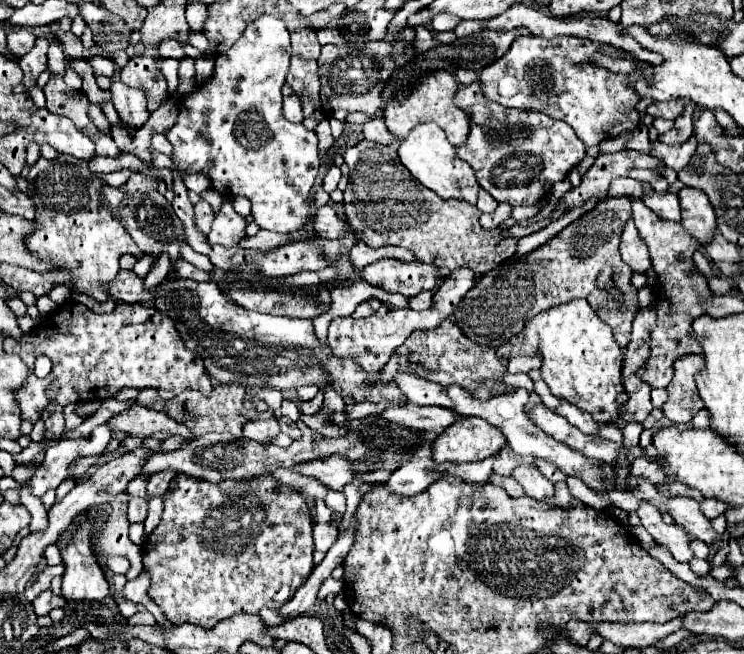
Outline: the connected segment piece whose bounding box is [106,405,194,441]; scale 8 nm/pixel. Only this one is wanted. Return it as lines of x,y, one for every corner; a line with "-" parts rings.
142,405
132,407
116,417
112,417
106,423
110,429
120,429
126,431
132,437
140,437
140,439
148,439
154,437
158,441
164,441
168,437
182,437
182,439
194,439
194,433
186,427
176,423
172,417
146,409

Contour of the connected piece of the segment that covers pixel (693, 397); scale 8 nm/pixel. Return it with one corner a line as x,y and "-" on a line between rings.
684,355
674,361
674,379
666,387
668,401
662,407
664,417
672,423
688,423
692,417
704,409
704,401
696,393
694,375
704,369
702,355

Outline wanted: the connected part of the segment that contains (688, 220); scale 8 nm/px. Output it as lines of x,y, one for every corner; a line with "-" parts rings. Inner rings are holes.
682,187
678,191
678,199
682,207
680,225
700,243
708,243
716,229
716,215
708,197
704,197
700,189

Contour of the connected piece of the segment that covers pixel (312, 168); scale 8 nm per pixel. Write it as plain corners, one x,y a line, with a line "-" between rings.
264,15
260,19
256,19
252,25
248,25
248,29
242,33
242,37
236,41
236,45
232,45
226,53
218,55
216,57
216,67
214,67
214,73
212,77
198,85
198,89
190,95
186,95
178,107
178,119
176,119
176,125
166,131
166,139
174,145
174,153
172,153
172,161
174,165
184,171
184,173
204,173
210,177
212,181
212,187
216,191
220,191
224,197
226,195
244,195
252,201
252,215
254,215
254,221
262,227
262,229
268,229
268,231
276,231
276,233
292,233
296,229
302,229
306,225
310,225
312,221
312,207
308,203
308,195
310,195
310,189
314,185
314,179
318,175
318,167
320,167
320,157
318,157
318,137
314,131
308,131
302,123
290,123
288,119
284,119
282,115
282,85
284,85
284,79
286,79
286,73
288,73
288,67
290,67
290,33
284,25
284,21
276,19
276,17
270,17
270,15

